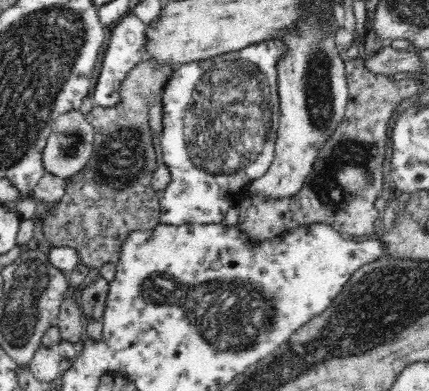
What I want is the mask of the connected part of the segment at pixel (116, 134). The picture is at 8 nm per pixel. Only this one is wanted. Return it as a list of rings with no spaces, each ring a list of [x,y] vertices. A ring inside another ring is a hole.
[[[140,61],[121,81],[118,103],[114,107],[94,106],[85,115],[94,129],[94,153],[84,169],[64,178],[64,195],[51,205],[51,216],[46,215],[40,223],[46,239],[43,249],[69,247],[76,251],[80,265],[100,269],[106,263],[117,263],[121,243],[129,232],[154,230],[161,223],[159,203],[156,207],[144,207],[140,199],[144,199],[148,191],[154,191],[150,179],[157,161],[149,112],[150,107],[162,99],[162,86],[168,73],[169,67],[155,67],[151,61]]]

